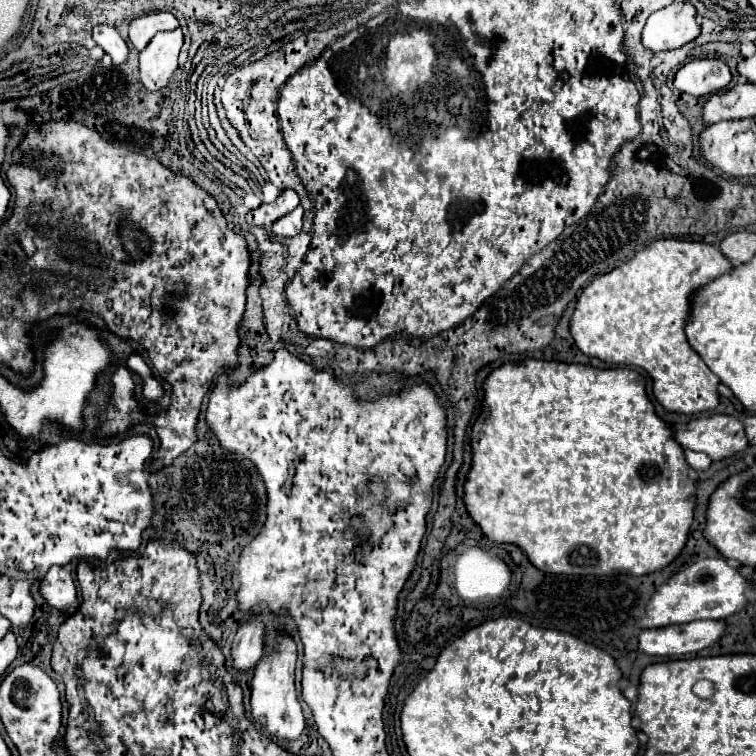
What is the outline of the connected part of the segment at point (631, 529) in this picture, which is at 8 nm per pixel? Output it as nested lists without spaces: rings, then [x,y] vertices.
[[[527,360],[523,364],[503,364],[493,370],[485,380],[485,414],[483,422],[473,428],[471,448],[473,466],[465,482],[465,506],[471,518],[481,526],[485,536],[499,544],[517,544],[529,560],[543,572],[553,574],[591,574],[607,576],[617,570],[625,570],[633,576],[645,576],[663,570],[685,548],[691,524],[695,520],[695,478],[693,468],[685,464],[683,448],[671,440],[671,428],[655,414],[653,404],[645,392],[645,380],[631,368],[599,370],[585,364],[565,364],[555,360]]]

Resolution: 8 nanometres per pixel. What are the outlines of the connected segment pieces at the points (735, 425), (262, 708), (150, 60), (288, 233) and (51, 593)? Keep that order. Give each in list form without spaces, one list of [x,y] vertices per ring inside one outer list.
[[[725,414],[691,420],[685,430],[675,430],[675,440],[683,448],[709,454],[713,460],[735,456],[749,446],[743,422]]]
[[[281,636],[275,652],[263,656],[255,668],[251,682],[251,714],[253,720],[277,740],[297,740],[305,728],[305,716],[295,690],[295,642],[289,636]]]
[[[183,30],[159,32],[139,54],[139,74],[147,90],[157,92],[167,86],[177,70],[177,58],[183,48]]]
[[[297,206],[293,212],[289,212],[287,216],[279,218],[275,224],[273,224],[273,234],[277,236],[285,236],[285,238],[293,238],[301,232],[301,226],[303,226],[303,208]]]
[[[53,566],[47,576],[41,580],[41,594],[53,608],[77,608],[77,588],[73,576],[63,566]]]

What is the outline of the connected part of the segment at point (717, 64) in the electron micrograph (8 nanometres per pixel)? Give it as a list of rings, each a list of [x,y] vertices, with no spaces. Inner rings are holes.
[[[693,60],[685,66],[681,66],[673,78],[673,86],[679,92],[691,94],[691,96],[707,96],[713,92],[719,92],[731,82],[729,66],[723,60]]]

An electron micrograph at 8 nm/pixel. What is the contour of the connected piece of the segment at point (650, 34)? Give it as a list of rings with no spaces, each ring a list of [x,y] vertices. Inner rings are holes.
[[[671,4],[649,16],[643,28],[643,46],[651,52],[675,50],[695,40],[701,28],[695,22],[695,8],[691,4]]]

